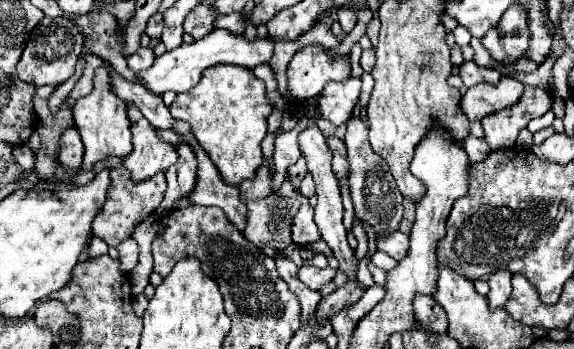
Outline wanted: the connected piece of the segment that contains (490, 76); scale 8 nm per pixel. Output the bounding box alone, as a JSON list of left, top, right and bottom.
[460,62,498,88]

